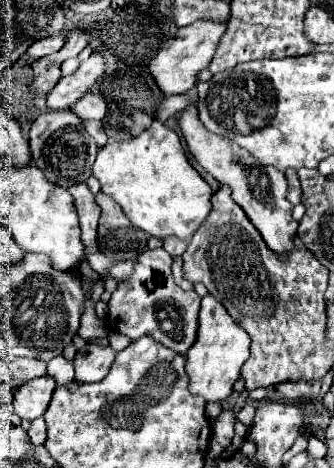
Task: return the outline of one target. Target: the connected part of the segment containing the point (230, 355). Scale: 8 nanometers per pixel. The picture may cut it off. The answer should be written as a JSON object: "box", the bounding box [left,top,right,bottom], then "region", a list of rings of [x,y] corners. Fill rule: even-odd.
{"box":[186,294,250,402],"region":[[[210,294],[202,300],[200,308],[200,328],[198,328],[198,338],[192,344],[192,350],[186,354],[186,374],[190,378],[188,390],[192,394],[204,398],[206,402],[222,402],[232,394],[234,382],[240,378],[240,368],[248,360],[250,350],[250,338],[244,334],[232,318],[228,318],[228,312],[216,298]]]}

